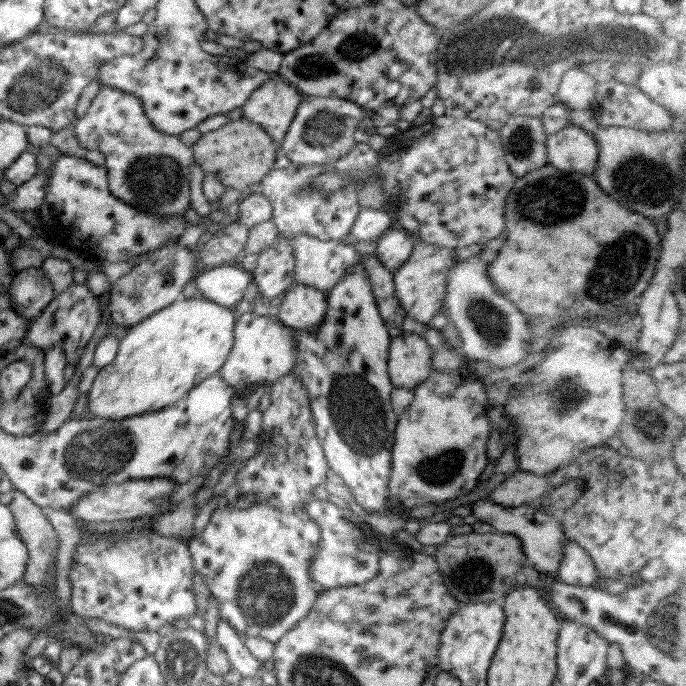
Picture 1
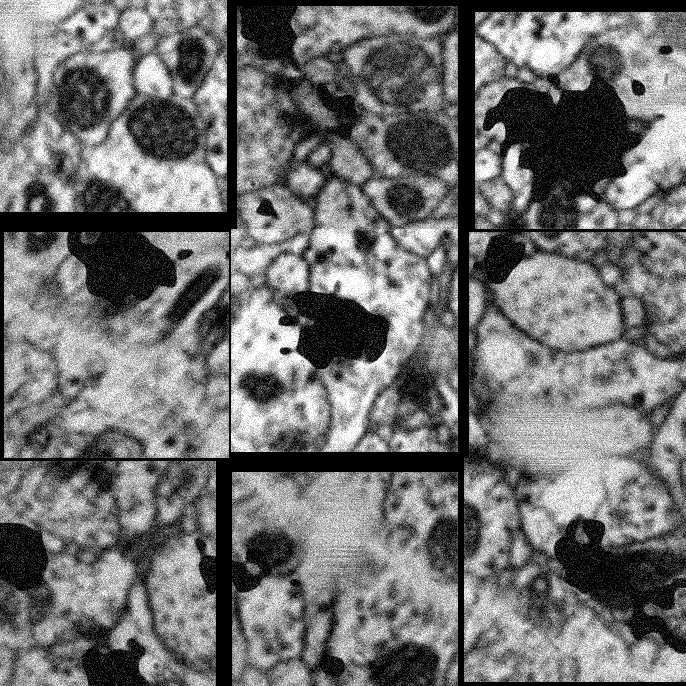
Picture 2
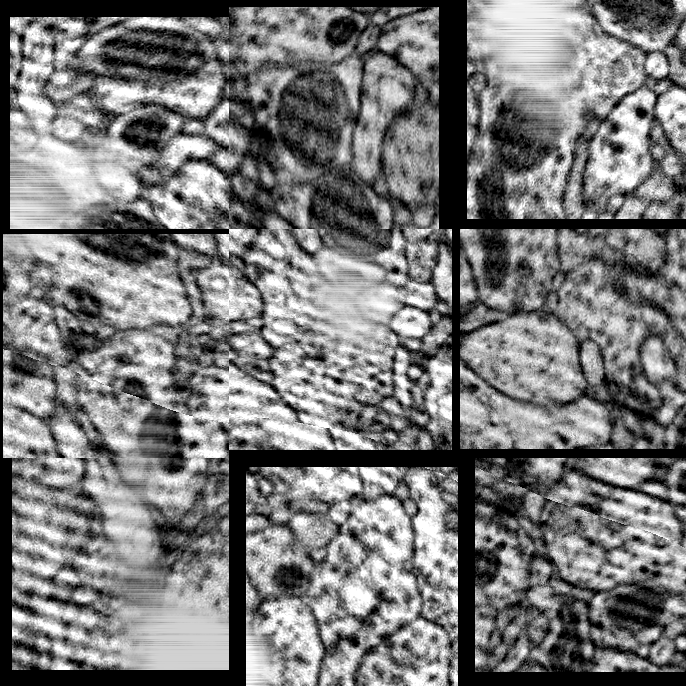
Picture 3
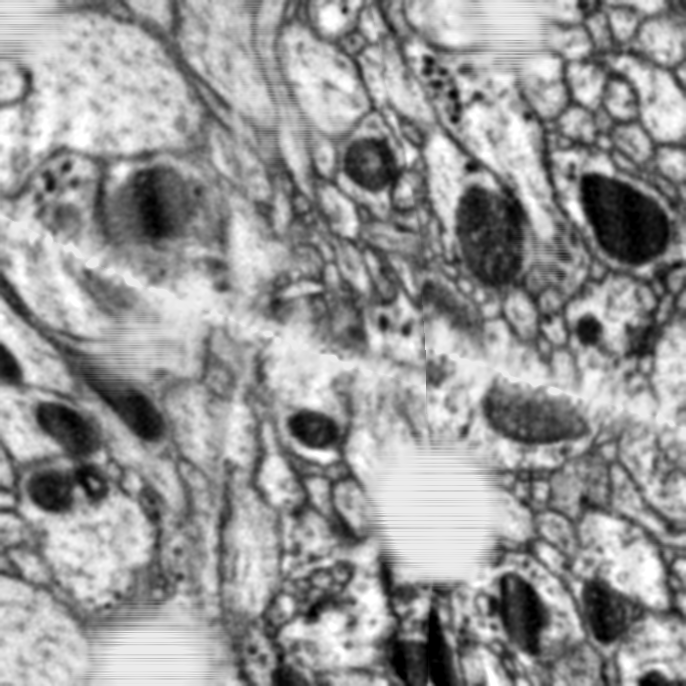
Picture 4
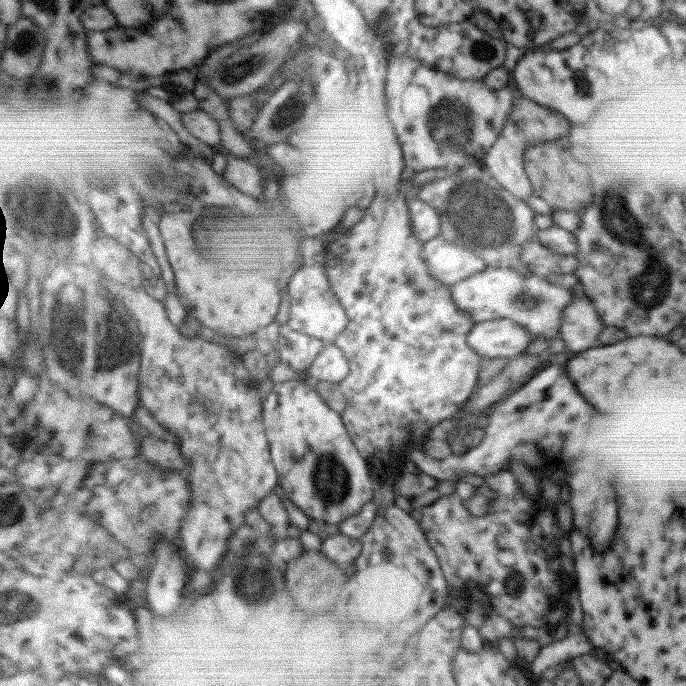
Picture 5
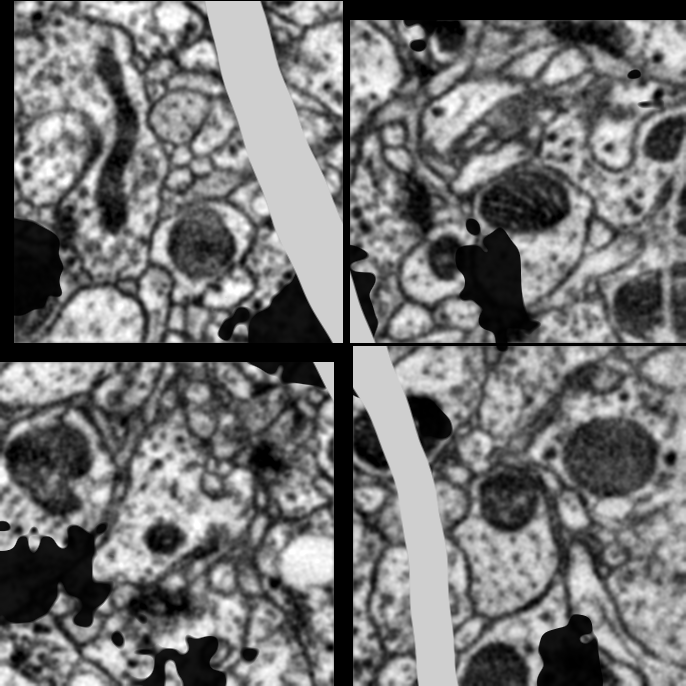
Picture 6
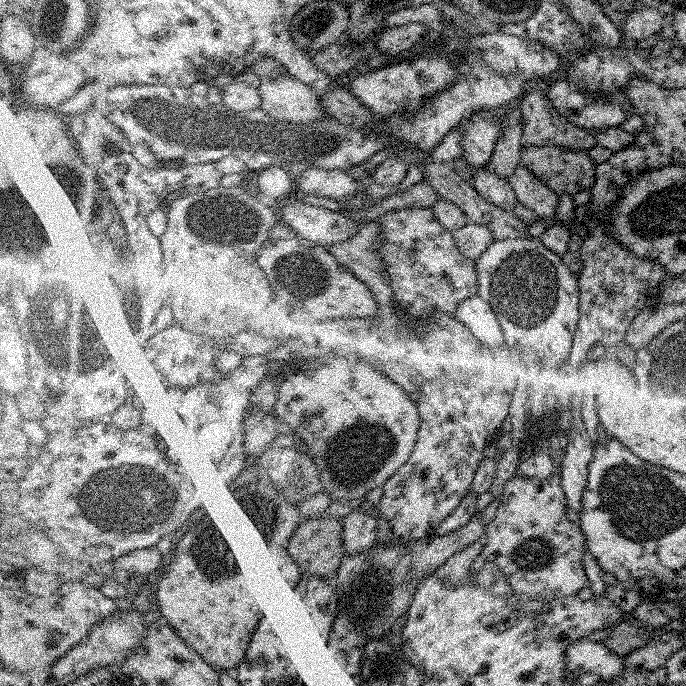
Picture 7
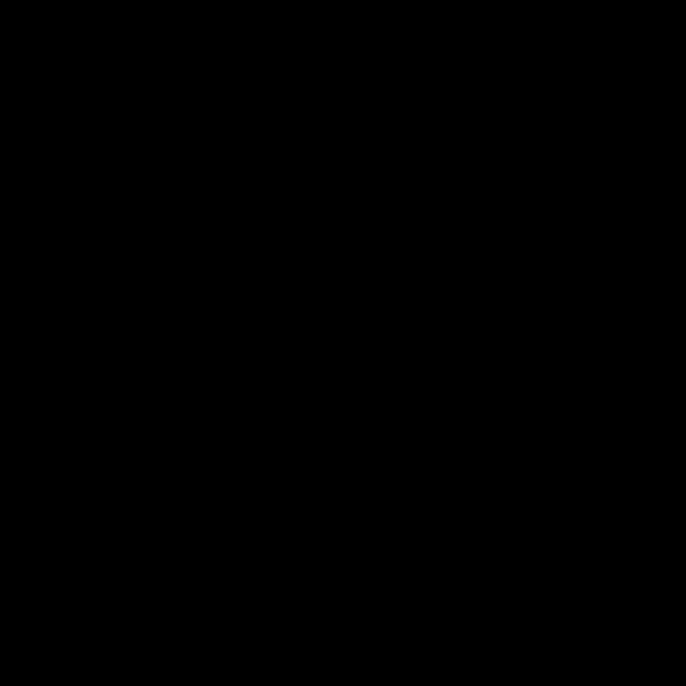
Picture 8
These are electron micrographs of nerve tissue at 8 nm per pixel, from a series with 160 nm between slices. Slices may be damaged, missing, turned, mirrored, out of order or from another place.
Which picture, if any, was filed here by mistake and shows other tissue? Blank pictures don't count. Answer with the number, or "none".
4

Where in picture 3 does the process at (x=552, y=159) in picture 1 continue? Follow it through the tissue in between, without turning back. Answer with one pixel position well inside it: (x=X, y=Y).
(x=123, y=184)

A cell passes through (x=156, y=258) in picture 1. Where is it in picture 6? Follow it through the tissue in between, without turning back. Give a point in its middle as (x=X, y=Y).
(x=110, y=214)

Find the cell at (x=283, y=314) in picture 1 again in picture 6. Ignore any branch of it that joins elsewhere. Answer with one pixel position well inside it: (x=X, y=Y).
(x=200, y=242)

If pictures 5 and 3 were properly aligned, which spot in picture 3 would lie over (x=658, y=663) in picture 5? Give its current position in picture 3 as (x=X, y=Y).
(x=638, y=585)

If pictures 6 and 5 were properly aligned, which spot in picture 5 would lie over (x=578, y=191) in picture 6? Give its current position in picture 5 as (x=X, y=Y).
(x=179, y=230)

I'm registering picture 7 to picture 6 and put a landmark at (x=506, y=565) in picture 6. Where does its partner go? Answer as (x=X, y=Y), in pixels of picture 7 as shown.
(x=213, y=627)

